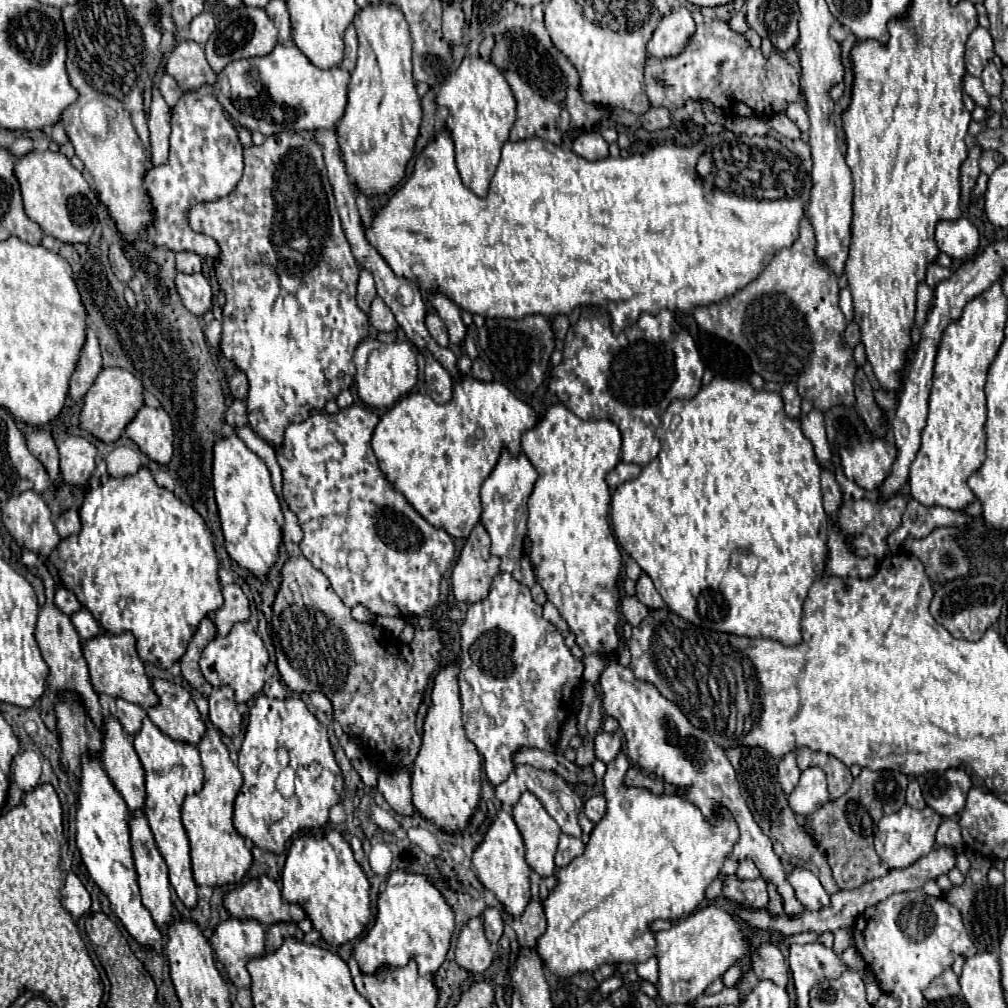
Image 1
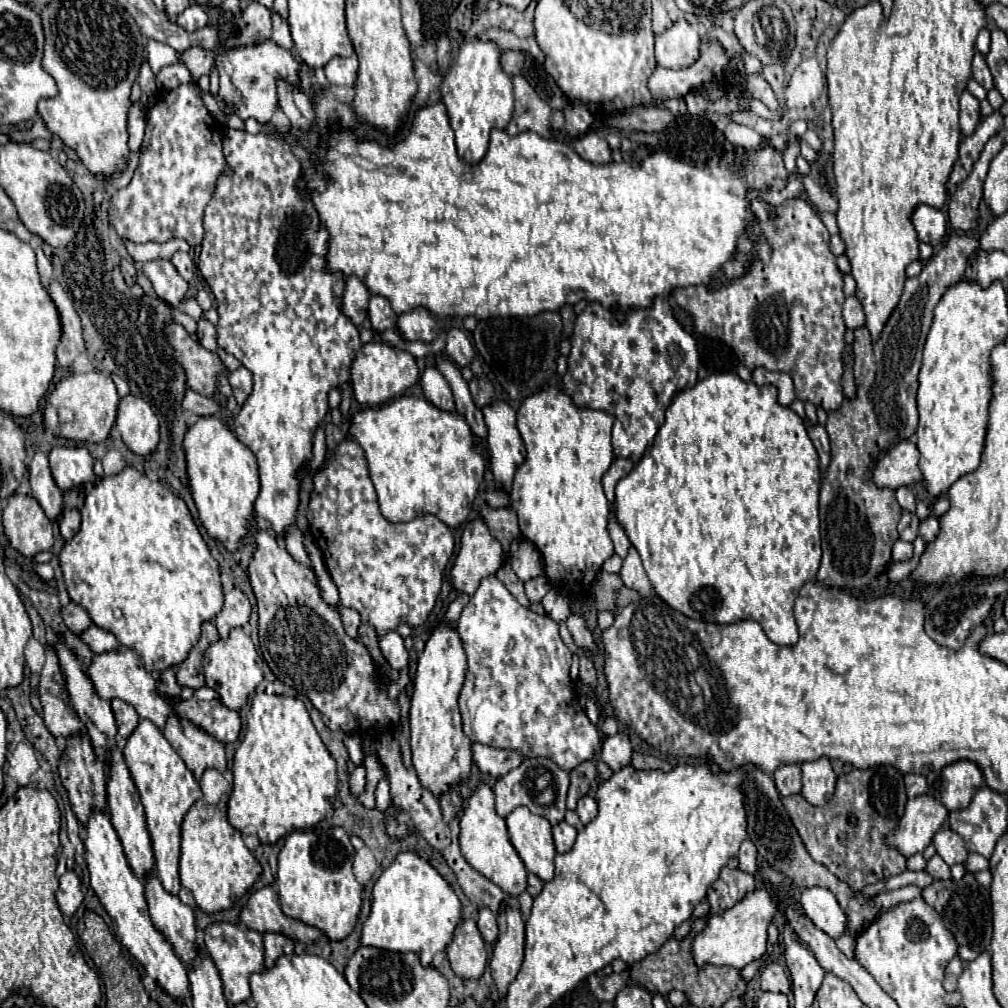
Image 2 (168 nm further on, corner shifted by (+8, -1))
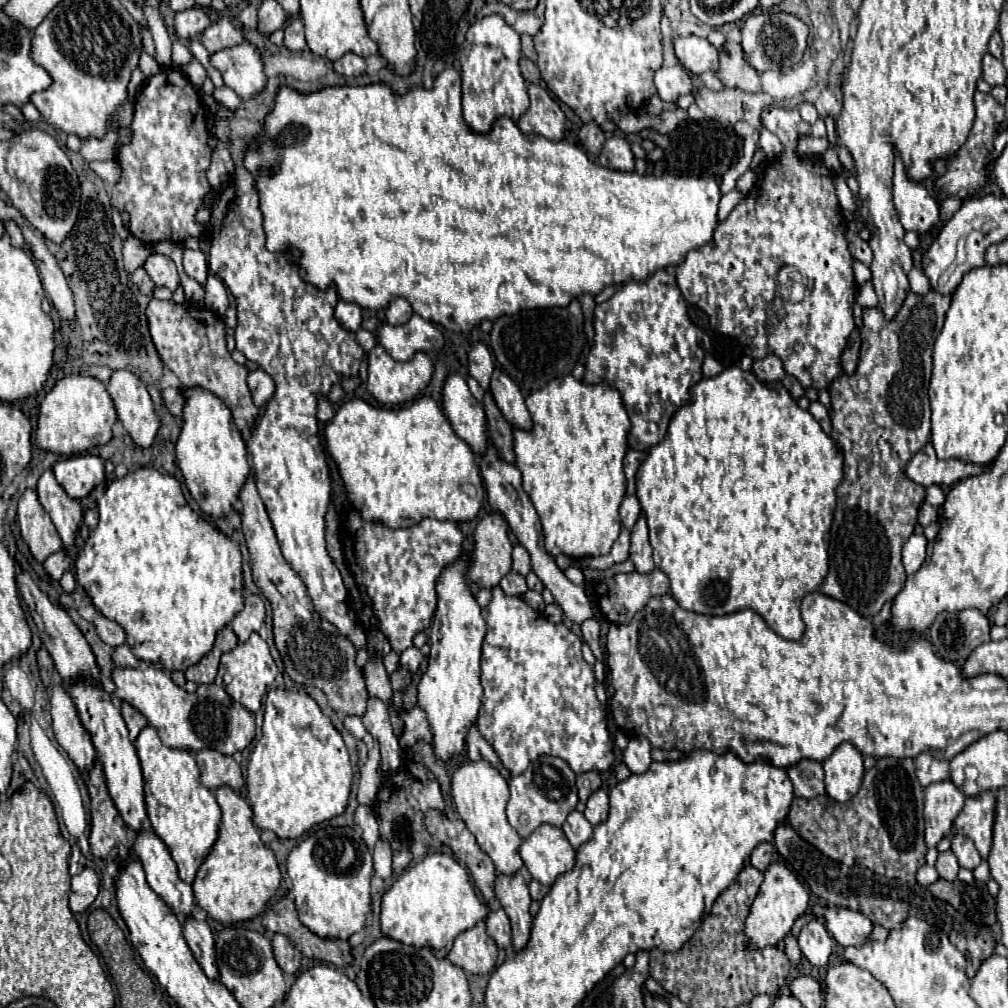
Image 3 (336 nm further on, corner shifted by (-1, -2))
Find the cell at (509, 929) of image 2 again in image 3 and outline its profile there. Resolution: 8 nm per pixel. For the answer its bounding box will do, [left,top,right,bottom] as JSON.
[494,872,532,950]

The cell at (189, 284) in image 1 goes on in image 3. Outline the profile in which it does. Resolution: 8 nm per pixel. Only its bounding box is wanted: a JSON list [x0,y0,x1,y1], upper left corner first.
[144,254,180,290]

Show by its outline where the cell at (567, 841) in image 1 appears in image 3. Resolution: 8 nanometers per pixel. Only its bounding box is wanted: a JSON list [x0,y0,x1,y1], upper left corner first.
[562,810,594,848]

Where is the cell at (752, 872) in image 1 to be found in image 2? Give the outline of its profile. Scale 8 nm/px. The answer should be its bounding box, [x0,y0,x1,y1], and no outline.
[739,839,757,873]

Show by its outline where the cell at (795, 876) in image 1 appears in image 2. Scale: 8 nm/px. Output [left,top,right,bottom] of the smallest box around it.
[799,887,845,939]

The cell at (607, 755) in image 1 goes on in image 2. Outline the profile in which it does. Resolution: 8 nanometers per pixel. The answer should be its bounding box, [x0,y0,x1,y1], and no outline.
[601,733,631,771]

